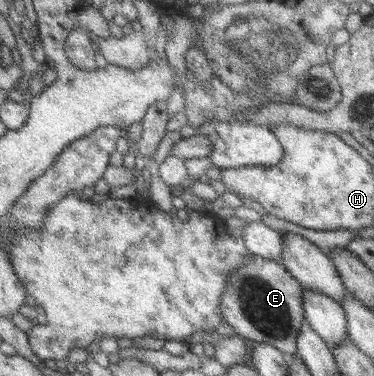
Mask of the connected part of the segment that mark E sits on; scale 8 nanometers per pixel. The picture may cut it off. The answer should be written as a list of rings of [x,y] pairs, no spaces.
[[[247,255],[242,266],[231,272],[219,299],[220,316],[238,337],[274,346],[288,358],[294,355],[296,337],[303,322],[303,287],[281,264]]]

